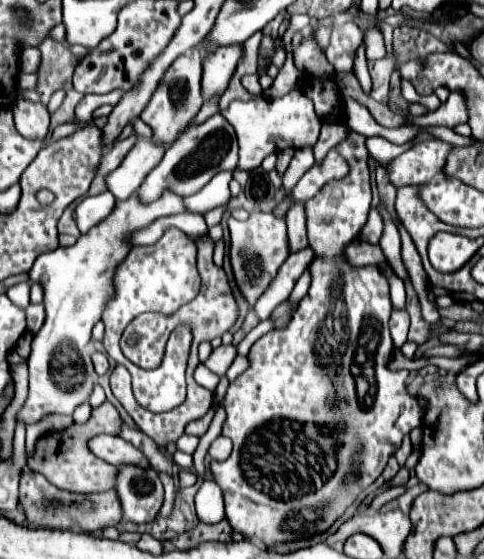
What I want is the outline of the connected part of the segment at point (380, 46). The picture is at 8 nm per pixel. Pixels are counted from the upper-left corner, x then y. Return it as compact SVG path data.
M367 27L363 41L365 41L365 53L369 61L385 57L385 43L383 43L383 33L379 27Z

